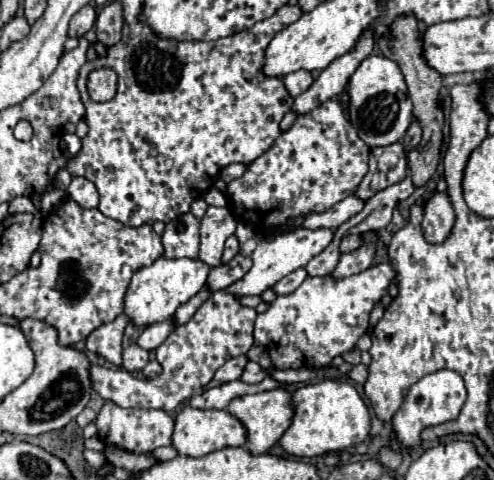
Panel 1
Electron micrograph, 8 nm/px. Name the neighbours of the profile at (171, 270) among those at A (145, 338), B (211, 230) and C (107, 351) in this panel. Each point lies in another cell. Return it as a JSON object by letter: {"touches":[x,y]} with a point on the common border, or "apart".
{"A":{"touches":[157,322]},"B":{"touches":[204,262]},"C":{"touches":[125,317]}}

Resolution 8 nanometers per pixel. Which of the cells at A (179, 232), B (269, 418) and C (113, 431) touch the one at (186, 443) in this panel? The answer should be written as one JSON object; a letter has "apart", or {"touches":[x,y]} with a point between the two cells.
{"A":"apart","B":{"touches":[239,422]},"C":{"touches":[172,430]}}

